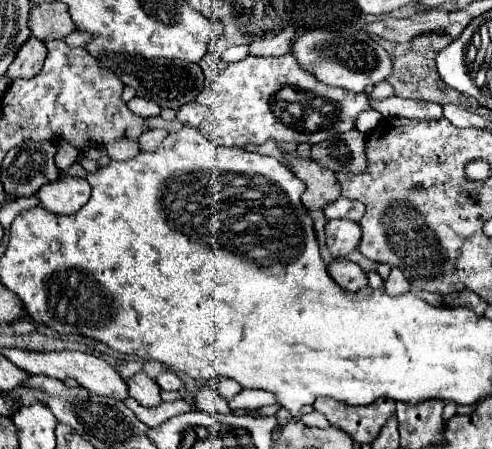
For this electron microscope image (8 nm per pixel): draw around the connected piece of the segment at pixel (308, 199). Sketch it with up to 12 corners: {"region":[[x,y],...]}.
{"region":[[282,151],[304,181],[302,205],[324,209],[340,197],[336,175],[310,157]]}

